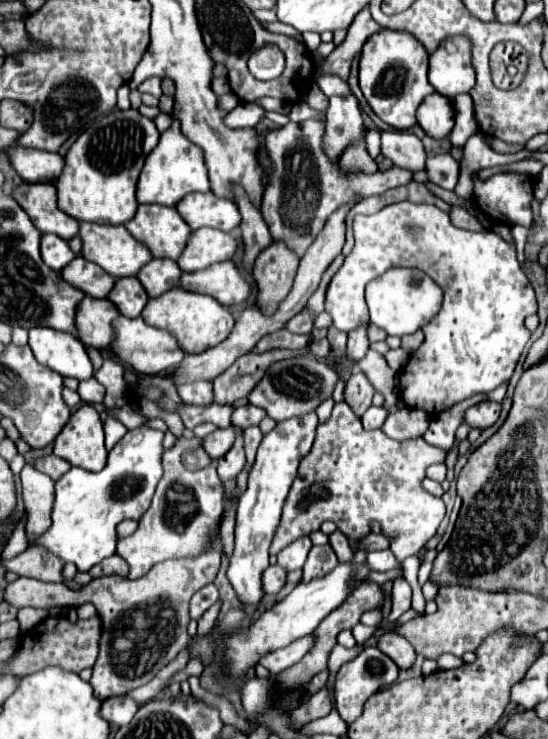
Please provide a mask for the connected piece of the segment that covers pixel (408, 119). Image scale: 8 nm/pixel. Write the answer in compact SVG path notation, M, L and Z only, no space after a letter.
M384 28L380 34L374 34L362 48L360 56L360 90L366 96L370 108L376 112L380 120L384 120L388 126L394 126L398 130L408 130L416 124L416 108L422 104L422 100L430 94L434 94L434 88L428 82L428 52L424 46L408 32L390 32Z

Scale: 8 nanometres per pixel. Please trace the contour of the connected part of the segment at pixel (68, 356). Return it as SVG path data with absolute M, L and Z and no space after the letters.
M32 328L28 344L36 360L58 374L76 380L92 378L92 362L76 336L66 336L66 332L54 332L50 328Z

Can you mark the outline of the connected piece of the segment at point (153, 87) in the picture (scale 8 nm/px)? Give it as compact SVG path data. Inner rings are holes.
M152 76L152 78L148 78L148 80L144 80L140 86L138 86L138 90L140 92L148 92L148 94L152 94L152 96L162 96L162 88L160 88L160 78L158 76Z

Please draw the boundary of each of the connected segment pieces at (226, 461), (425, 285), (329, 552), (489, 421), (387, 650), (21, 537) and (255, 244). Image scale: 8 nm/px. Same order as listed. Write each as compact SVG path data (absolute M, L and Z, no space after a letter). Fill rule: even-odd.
M238 428L238 440L234 442L234 448L230 452L226 452L226 456L218 458L218 476L222 482L232 480L240 474L240 470L246 464L246 456L244 456L244 448L242 448L242 430Z
M392 268L386 276L372 280L366 286L366 304L370 308L370 322L390 336L406 336L420 330L432 320L442 302L442 290L418 268Z
M330 544L312 546L312 550L308 554L308 560L304 564L302 580L308 582L314 576L324 576L326 572L330 572L330 568L334 568L334 564L338 564L338 558L336 558L334 550L330 548Z
M480 402L476 406L470 406L464 414L464 424L484 430L484 428L492 426L498 420L500 408L502 406L498 402Z
M386 632L384 636L380 636L378 648L386 656L390 656L398 664L398 668L410 668L416 660L416 652L414 652L412 644L396 632Z
M24 511L8 541L8 545L3 549L3 553L1 554L2 558L9 560L10 558L20 554L20 552L23 552L28 547L25 532L26 522L27 512Z
M234 184L234 200L238 202L238 208L242 214L240 230L242 230L242 240L246 246L244 264L246 264L246 270L250 272L258 252L262 252L262 248L272 244L272 236L268 232L268 224L262 218L262 212L252 204L246 190L238 184Z

